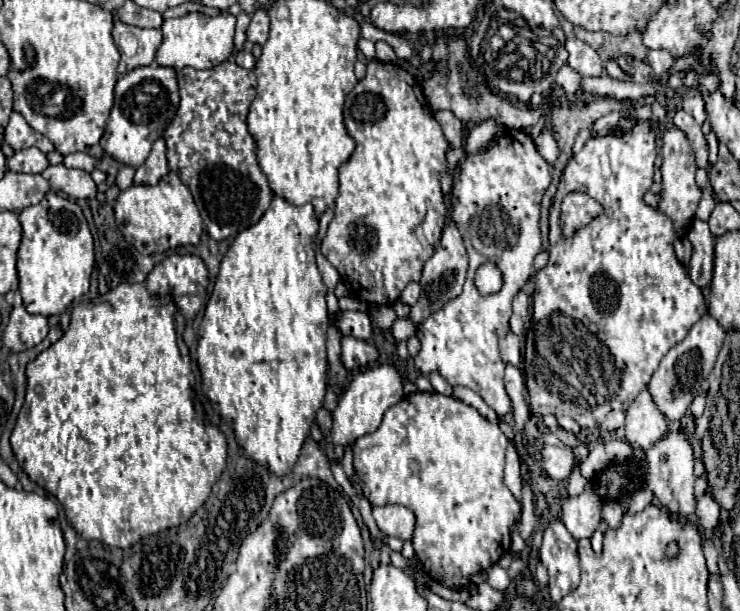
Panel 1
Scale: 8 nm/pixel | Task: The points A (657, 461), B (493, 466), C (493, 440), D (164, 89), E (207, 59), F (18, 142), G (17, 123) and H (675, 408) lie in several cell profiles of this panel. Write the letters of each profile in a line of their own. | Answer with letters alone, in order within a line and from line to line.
A
B C
D
E
F G
H

